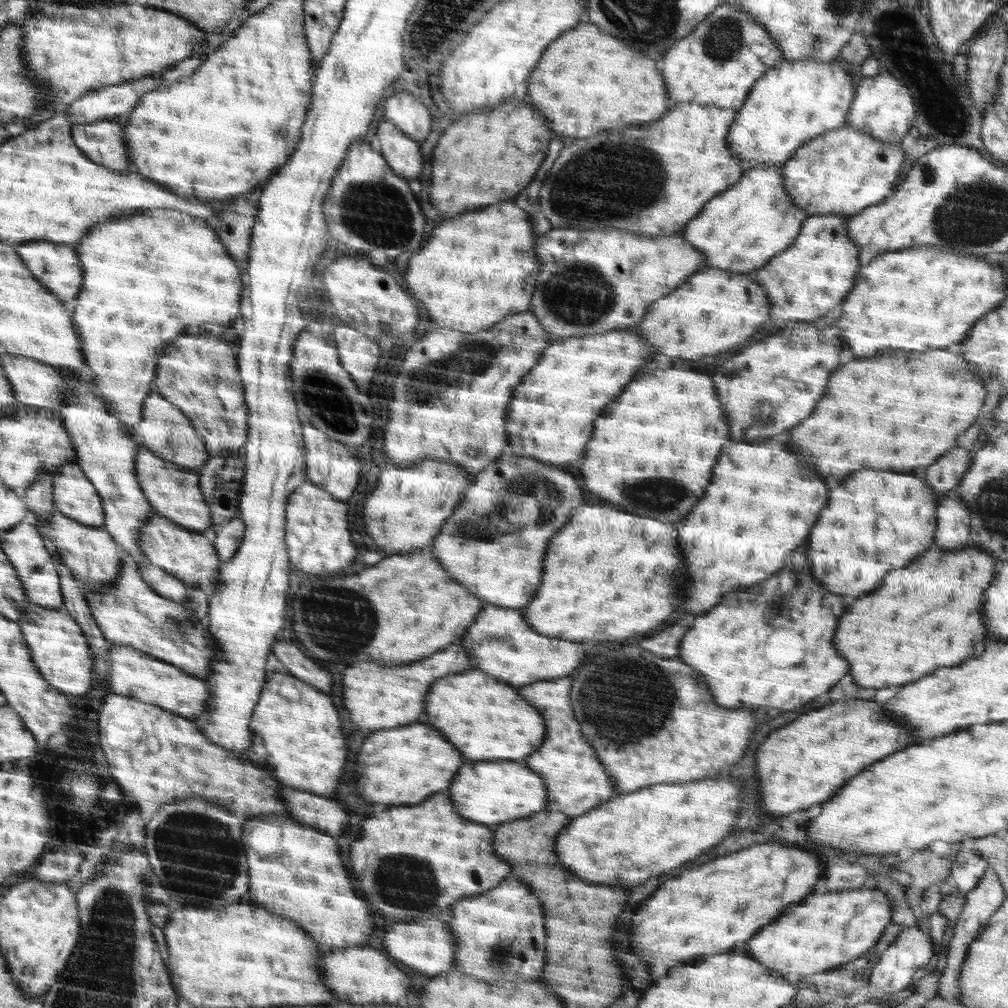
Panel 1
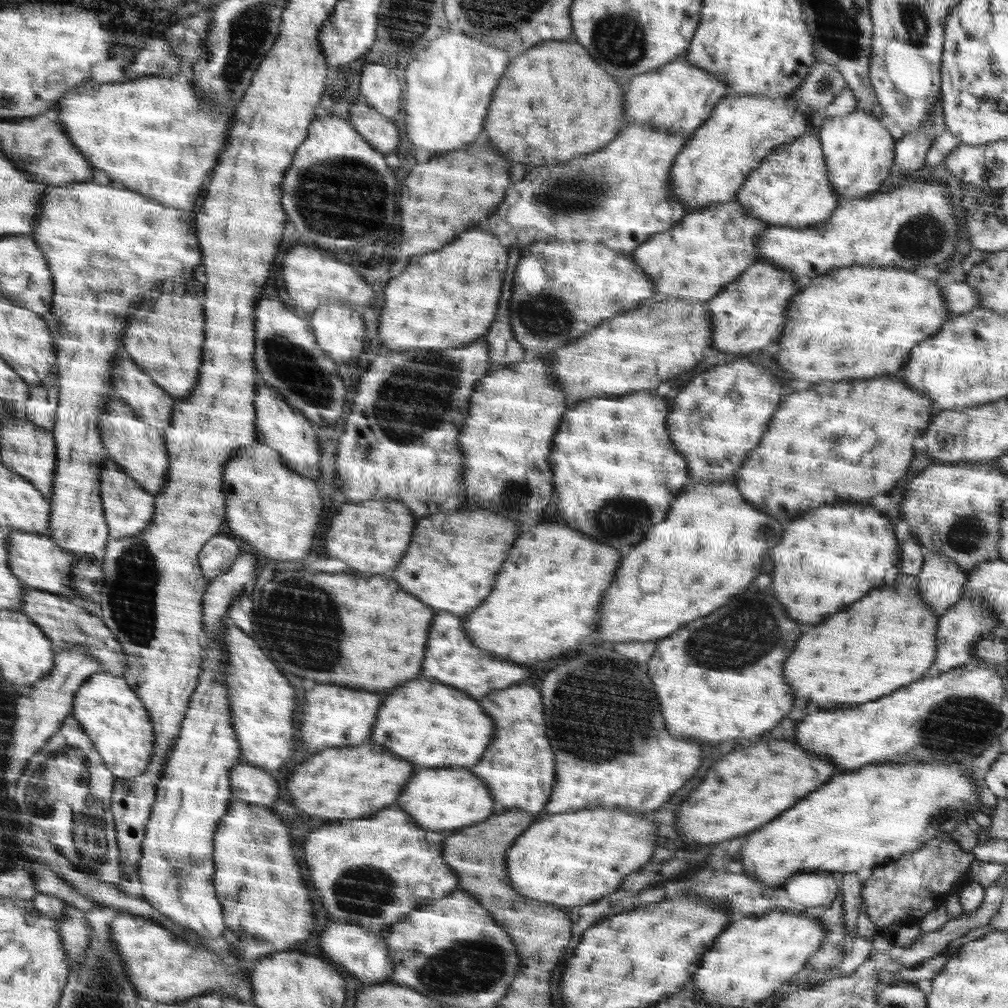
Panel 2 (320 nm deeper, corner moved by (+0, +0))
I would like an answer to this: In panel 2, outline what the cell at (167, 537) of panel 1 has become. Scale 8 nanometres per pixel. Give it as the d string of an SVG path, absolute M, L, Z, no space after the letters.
M112 459L105 460L104 469L101 470L101 498L104 500L105 519L109 523L108 539L119 539L136 536L153 521L156 512L156 498L148 494L141 484Z

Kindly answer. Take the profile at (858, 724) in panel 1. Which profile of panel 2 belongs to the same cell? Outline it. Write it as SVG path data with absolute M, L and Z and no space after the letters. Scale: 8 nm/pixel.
M774 740L758 741L758 746L730 752L715 762L700 784L677 808L675 824L686 844L712 844L740 837L768 825L780 810L794 806L806 794L820 789L837 774L824 758L810 756L800 746L786 740L784 750L776 750Z

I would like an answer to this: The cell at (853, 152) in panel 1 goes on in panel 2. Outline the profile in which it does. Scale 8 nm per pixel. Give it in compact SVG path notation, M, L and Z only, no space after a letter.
M810 134L779 146L746 177L734 199L745 206L747 214L767 224L802 228L829 218L840 205L840 198L829 181L825 152L818 137Z

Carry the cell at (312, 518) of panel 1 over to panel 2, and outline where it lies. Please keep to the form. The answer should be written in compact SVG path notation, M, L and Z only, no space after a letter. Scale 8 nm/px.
M254 443L238 449L225 464L224 485L226 526L241 545L280 562L308 554L324 504L310 478L282 466L266 443Z

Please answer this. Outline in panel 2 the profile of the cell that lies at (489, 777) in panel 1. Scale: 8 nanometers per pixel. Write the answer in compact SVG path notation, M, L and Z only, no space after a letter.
M442 768L442 770L422 770L410 778L402 796L392 806L406 810L413 821L424 830L434 832L455 832L477 822L485 821L494 815L494 802L488 794L488 788L478 780L476 774L472 776L466 768Z

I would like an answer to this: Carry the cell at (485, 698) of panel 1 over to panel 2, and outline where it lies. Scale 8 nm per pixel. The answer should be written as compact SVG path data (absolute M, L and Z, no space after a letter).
M418 678L388 691L377 712L368 742L391 750L422 768L474 766L492 740L494 722L461 690L430 678Z

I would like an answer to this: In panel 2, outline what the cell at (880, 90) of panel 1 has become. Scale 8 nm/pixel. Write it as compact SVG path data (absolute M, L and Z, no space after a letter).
M856 108L847 116L826 118L819 129L819 137L822 138L829 181L837 190L840 202L879 192L891 183L896 140L885 129L883 118Z

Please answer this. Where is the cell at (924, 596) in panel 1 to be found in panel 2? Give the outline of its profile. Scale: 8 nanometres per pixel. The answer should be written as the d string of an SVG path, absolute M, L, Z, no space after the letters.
M900 574L892 586L872 590L868 596L850 604L850 610L846 608L846 612L834 614L834 618L828 618L822 626L814 626L802 634L802 638L798 638L798 650L794 650L790 662L786 662L786 682L794 686L794 696L806 698L824 710L828 702L834 704L832 708L844 708L876 700L920 679L935 659L935 632L940 616L921 599L918 585L917 575Z

